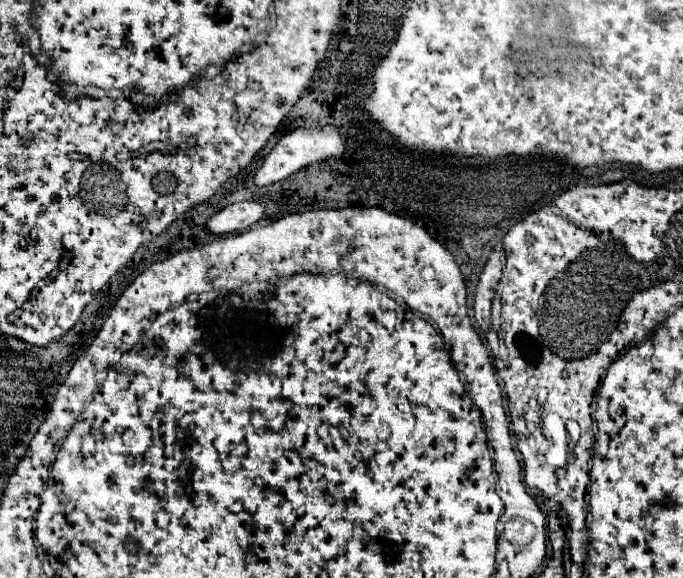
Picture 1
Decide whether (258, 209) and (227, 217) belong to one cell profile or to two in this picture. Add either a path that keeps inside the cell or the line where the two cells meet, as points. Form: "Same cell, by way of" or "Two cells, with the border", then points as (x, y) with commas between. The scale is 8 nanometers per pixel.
Same cell, by way of (242, 215)

